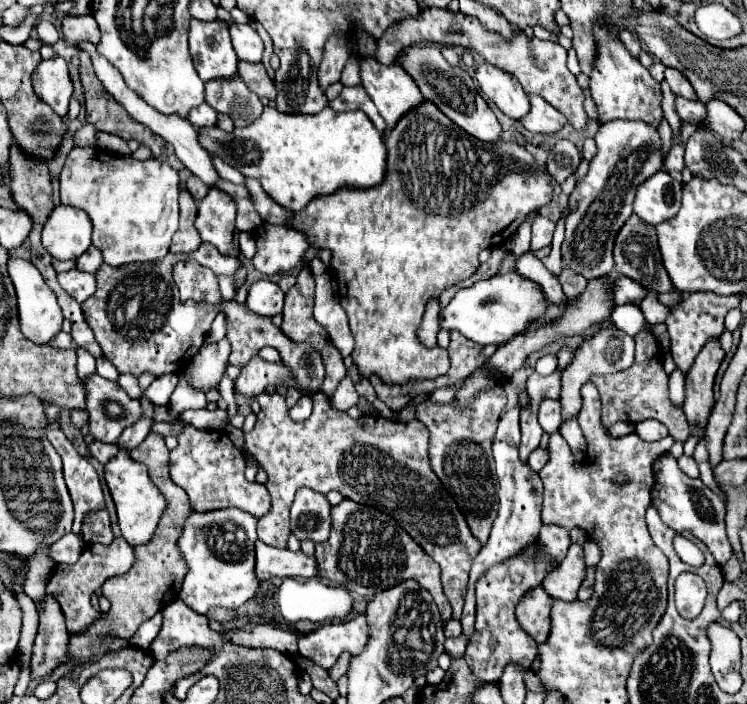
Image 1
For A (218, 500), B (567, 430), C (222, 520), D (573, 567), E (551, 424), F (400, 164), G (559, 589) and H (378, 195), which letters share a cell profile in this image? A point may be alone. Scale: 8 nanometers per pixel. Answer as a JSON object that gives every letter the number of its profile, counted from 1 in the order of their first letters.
{"A":1,"B":2,"C":3,"D":4,"E":5,"F":6,"G":4,"H":6}

